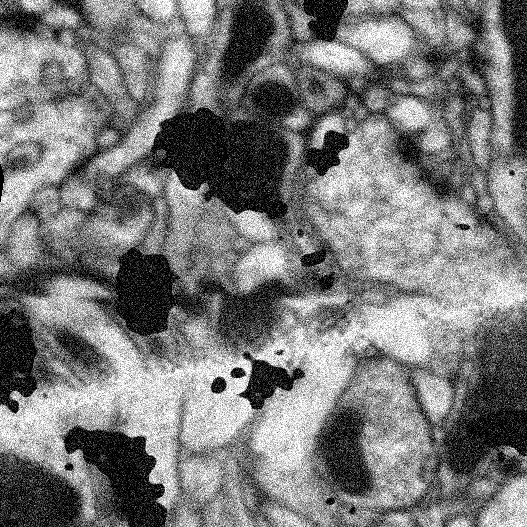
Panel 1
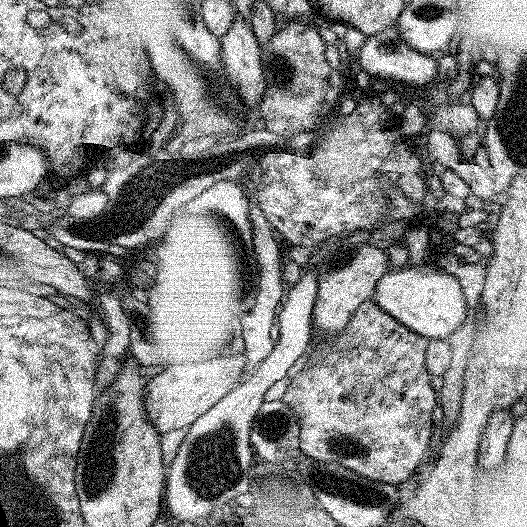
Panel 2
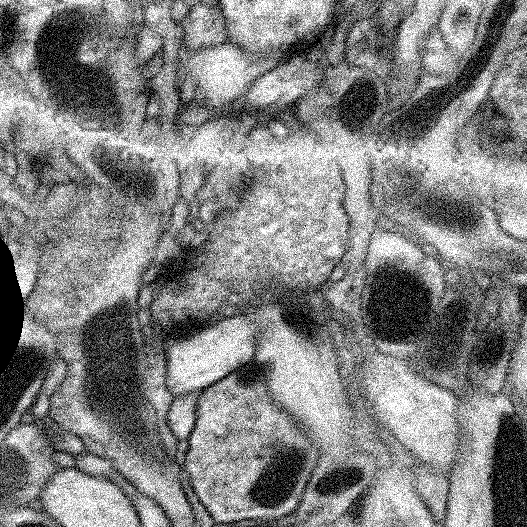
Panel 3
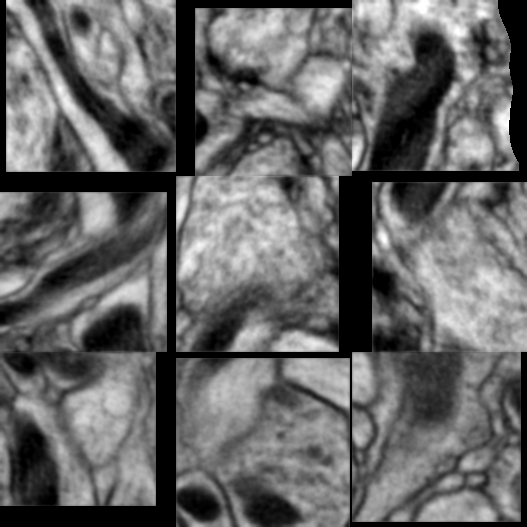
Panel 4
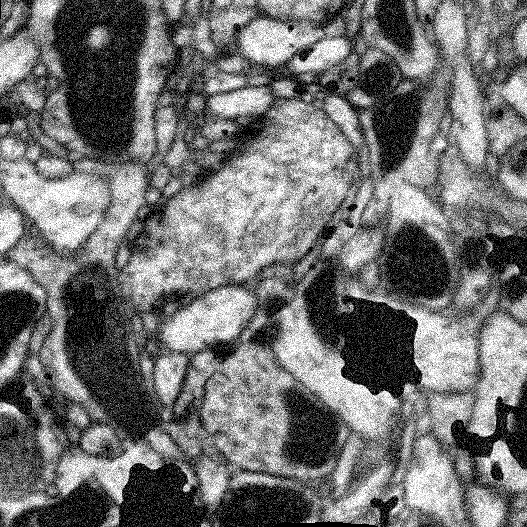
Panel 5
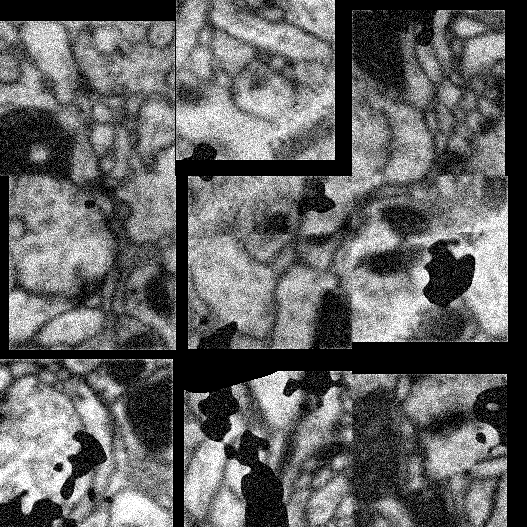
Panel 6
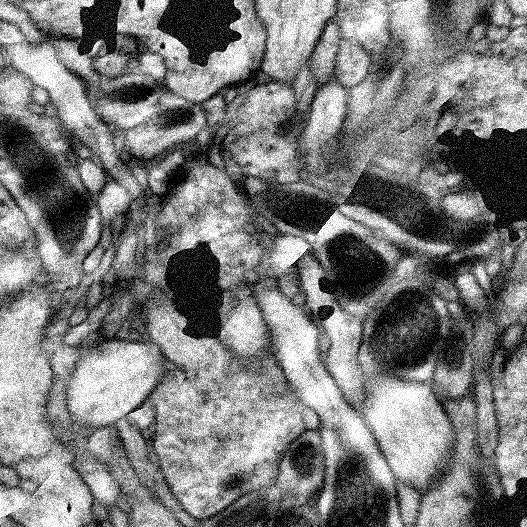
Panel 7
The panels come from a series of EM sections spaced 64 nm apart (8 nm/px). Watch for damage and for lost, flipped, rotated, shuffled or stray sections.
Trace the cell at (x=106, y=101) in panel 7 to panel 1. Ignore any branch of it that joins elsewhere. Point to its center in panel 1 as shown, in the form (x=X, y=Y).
(x=388, y=39)

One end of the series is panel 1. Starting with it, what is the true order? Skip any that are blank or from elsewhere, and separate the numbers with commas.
1, 5, 6, 3, 4, 2, 7

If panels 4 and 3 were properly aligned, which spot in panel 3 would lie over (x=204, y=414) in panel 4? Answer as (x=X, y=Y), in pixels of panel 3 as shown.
(x=324, y=383)

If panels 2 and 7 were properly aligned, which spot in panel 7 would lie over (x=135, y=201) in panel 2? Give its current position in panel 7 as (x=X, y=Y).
(x=417, y=213)

